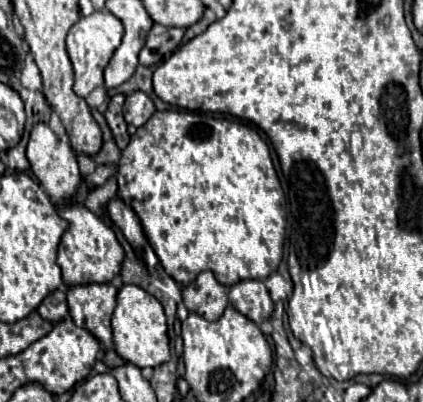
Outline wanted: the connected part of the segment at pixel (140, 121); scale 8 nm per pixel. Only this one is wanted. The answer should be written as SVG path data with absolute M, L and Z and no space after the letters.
M134 91L132 95L126 95L126 101L124 101L124 119L126 119L126 123L140 127L152 117L154 111L156 111L154 103L146 93Z

